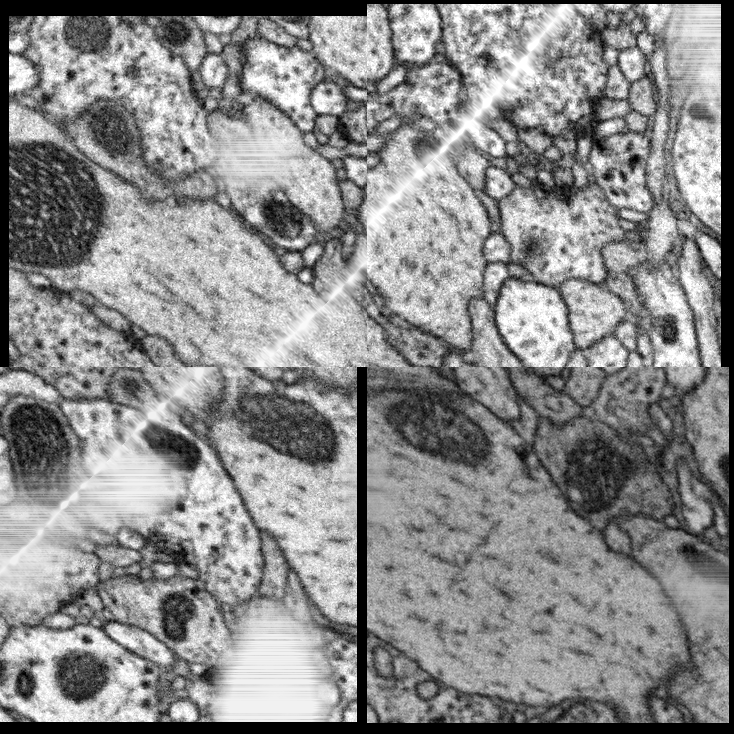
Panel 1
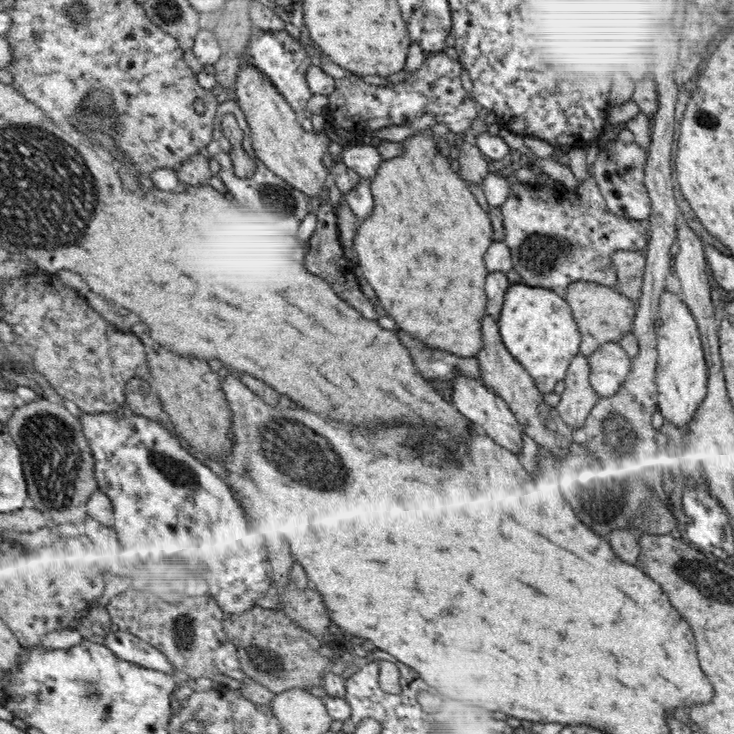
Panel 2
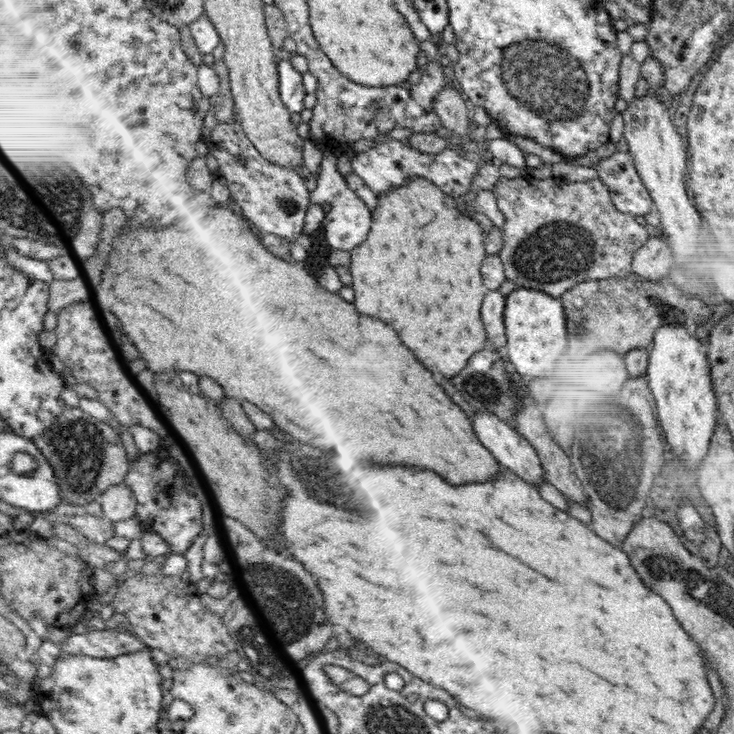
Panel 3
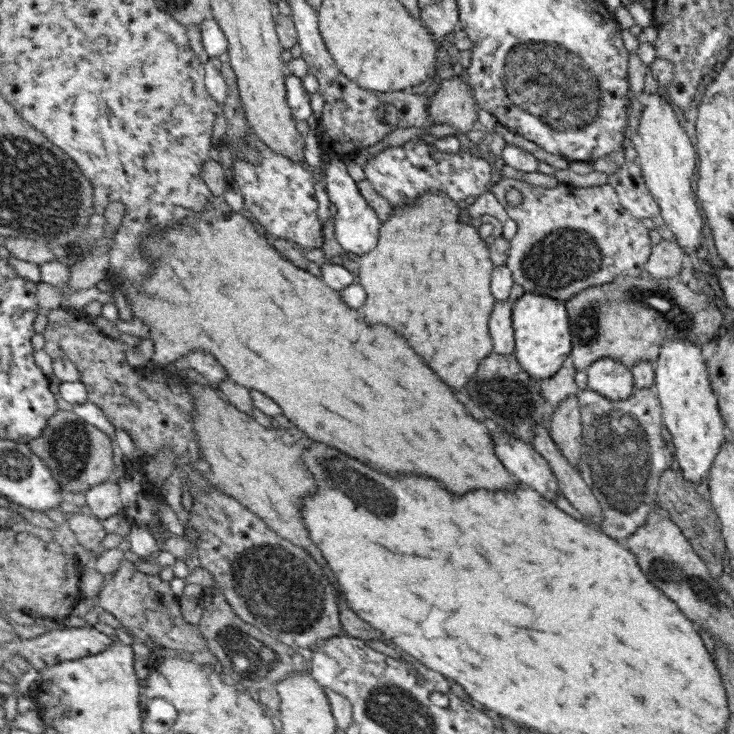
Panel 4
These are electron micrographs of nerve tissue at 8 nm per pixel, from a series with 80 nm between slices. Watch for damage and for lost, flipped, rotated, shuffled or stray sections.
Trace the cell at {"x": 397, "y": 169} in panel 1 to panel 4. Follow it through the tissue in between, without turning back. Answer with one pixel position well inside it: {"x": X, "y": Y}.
{"x": 431, "y": 278}

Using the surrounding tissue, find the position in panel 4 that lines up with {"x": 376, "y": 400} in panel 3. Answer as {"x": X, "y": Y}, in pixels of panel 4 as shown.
{"x": 388, "y": 401}

